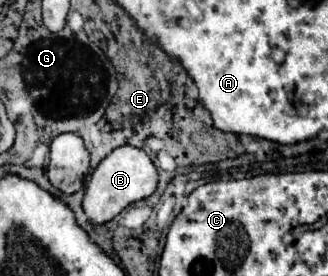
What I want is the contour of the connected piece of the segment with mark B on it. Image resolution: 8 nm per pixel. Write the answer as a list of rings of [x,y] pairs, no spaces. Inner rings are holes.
[[[123,145],[113,149],[93,171],[89,185],[85,187],[83,211],[91,223],[107,223],[119,215],[129,203],[149,197],[157,187],[157,169],[143,149]]]

